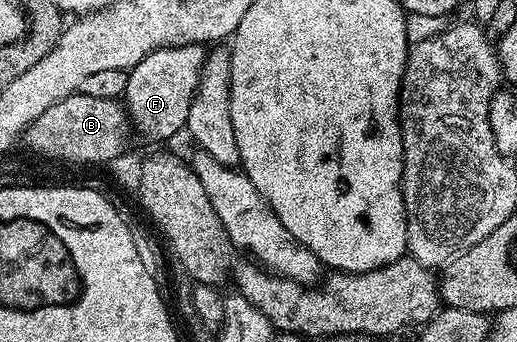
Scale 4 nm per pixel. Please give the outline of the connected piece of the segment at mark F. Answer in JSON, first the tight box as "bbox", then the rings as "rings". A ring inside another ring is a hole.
{"bbox":[122,44,206,137],"rings":[[[203,44],[171,45],[146,55],[128,73],[122,104],[127,119],[148,137],[172,137],[188,124],[190,103],[202,75],[206,49]]]}

